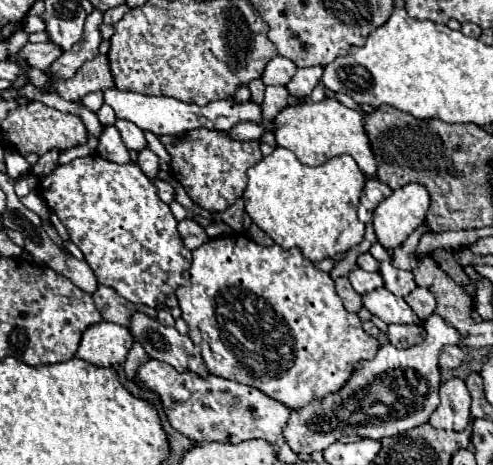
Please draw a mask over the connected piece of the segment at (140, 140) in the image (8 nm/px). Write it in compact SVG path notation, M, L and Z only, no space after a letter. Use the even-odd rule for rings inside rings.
M117 120L115 126L119 128L121 132L121 138L127 146L127 150L143 150L147 148L147 142L145 142L145 136L143 136L143 130L137 128L133 122L127 122L127 120Z

